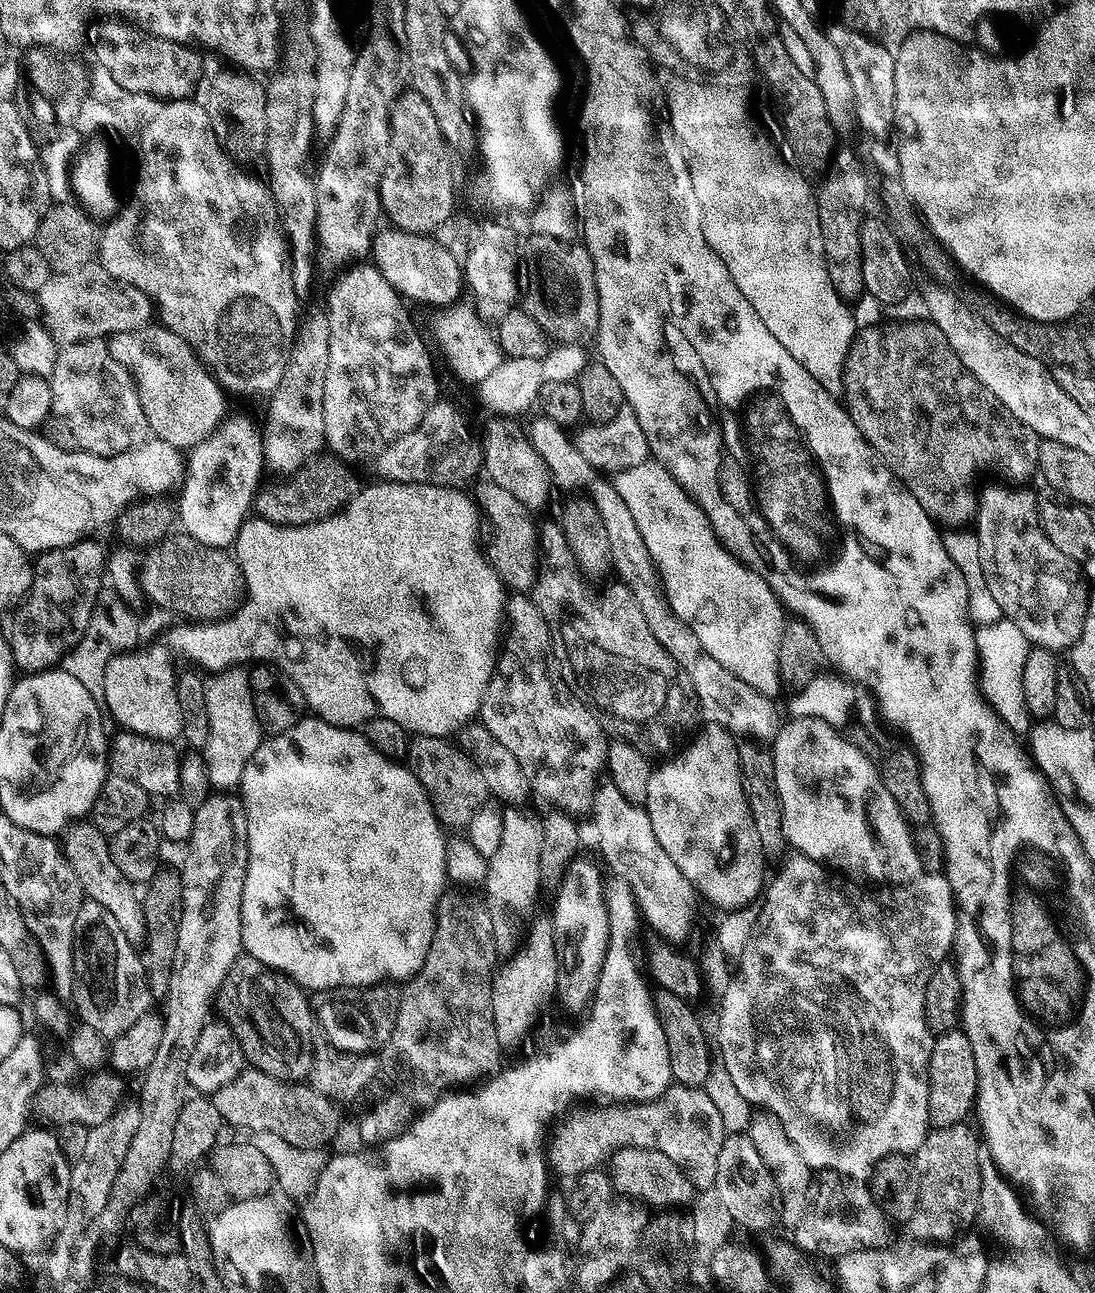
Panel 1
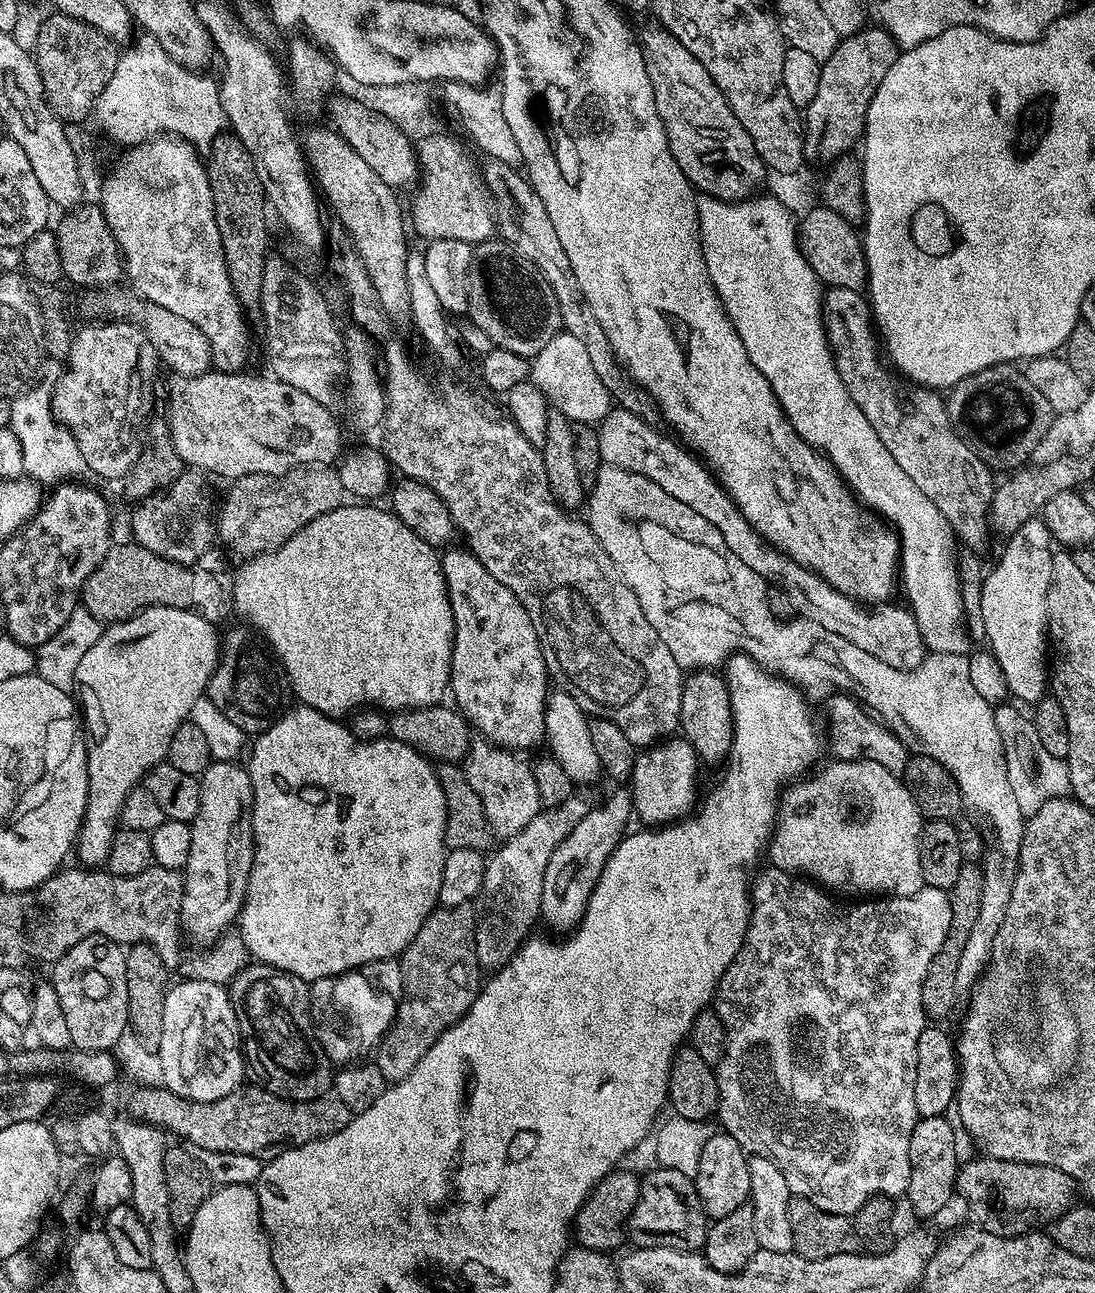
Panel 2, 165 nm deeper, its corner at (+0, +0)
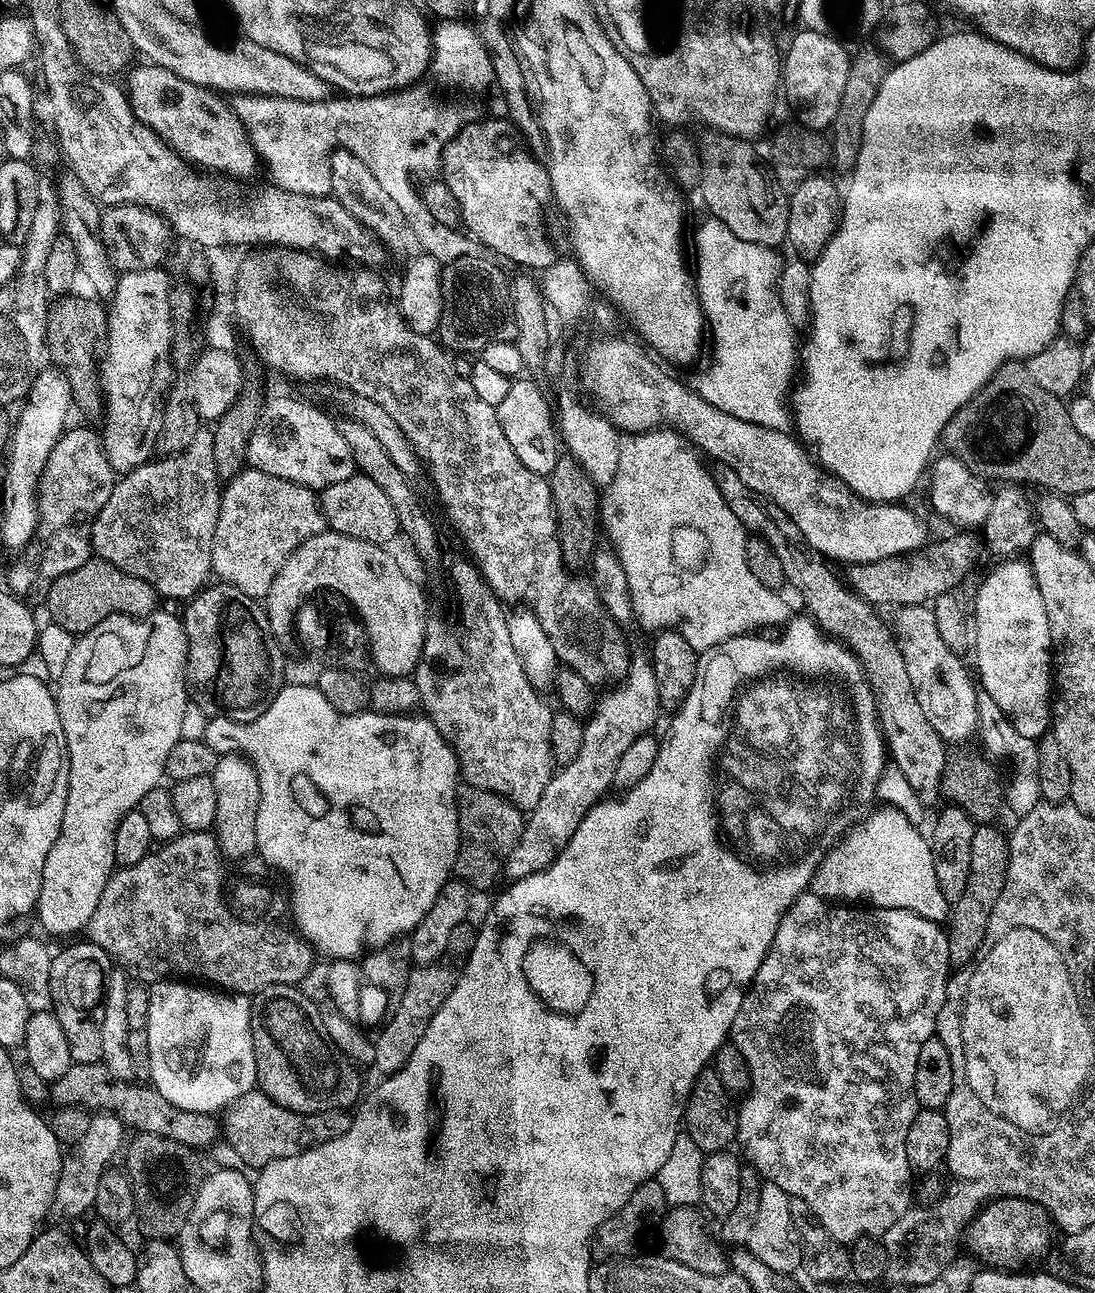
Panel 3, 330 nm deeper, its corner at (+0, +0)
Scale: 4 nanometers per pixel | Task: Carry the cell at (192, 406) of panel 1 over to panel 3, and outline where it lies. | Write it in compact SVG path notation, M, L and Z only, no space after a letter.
M280 396L277 400L269 399L265 403L258 426L248 440L246 460L259 472L274 478L286 478L313 490L329 488L334 486L334 482L346 482L346 478L357 475L356 463L350 454L350 446L346 446L346 438L342 438L340 424L332 421L322 409L312 404L303 404L292 396Z

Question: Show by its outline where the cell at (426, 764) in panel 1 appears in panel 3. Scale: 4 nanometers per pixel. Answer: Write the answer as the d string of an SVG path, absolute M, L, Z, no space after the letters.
M461 783L456 789L458 830L460 845L456 851L455 875L468 885L469 889L488 888L501 875L504 861L518 842L524 829L525 813L515 808L506 798L490 790L475 788Z

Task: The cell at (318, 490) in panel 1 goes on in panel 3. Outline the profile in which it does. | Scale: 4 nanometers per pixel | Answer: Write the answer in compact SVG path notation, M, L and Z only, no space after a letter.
M249 467L231 477L220 493L211 571L217 581L242 590L242 594L263 598L273 591L278 570L293 548L325 528L324 511L313 489Z

